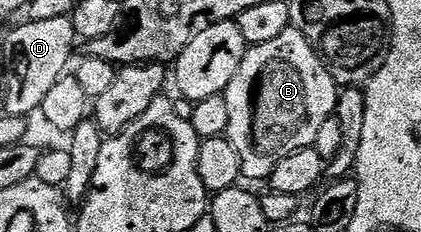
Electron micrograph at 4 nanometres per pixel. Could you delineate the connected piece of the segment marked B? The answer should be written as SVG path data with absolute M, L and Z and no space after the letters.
M289 27L278 35L278 39L270 39L270 43L254 45L245 53L234 79L230 79L223 94L226 107L230 110L227 138L238 150L238 159L242 159L242 174L252 181L271 178L274 167L286 159L286 155L294 155L294 151L313 148L318 139L318 131L322 123L330 119L336 111L338 86L332 78L332 71L324 63L324 58L316 52L316 48L297 29Z

